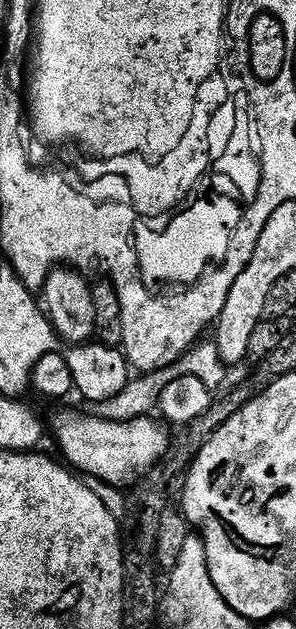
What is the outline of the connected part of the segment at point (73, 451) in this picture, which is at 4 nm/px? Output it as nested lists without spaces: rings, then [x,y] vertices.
[[[65,411],[53,419],[55,439],[63,453],[66,464],[82,476],[100,479],[109,485],[123,489],[126,483],[135,483],[139,475],[160,466],[169,446],[169,431],[158,427],[154,418],[144,417],[115,423],[113,420],[97,418],[86,412]]]

